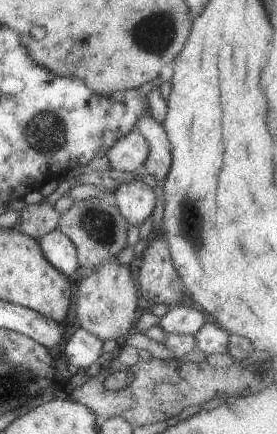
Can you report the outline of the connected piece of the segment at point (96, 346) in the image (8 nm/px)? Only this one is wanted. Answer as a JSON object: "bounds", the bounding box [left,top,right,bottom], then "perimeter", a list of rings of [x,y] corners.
{"bounds":[65,328,103,372],"perimeter":[[[81,328],[67,340],[65,358],[75,372],[88,369],[103,355],[103,340]]]}

